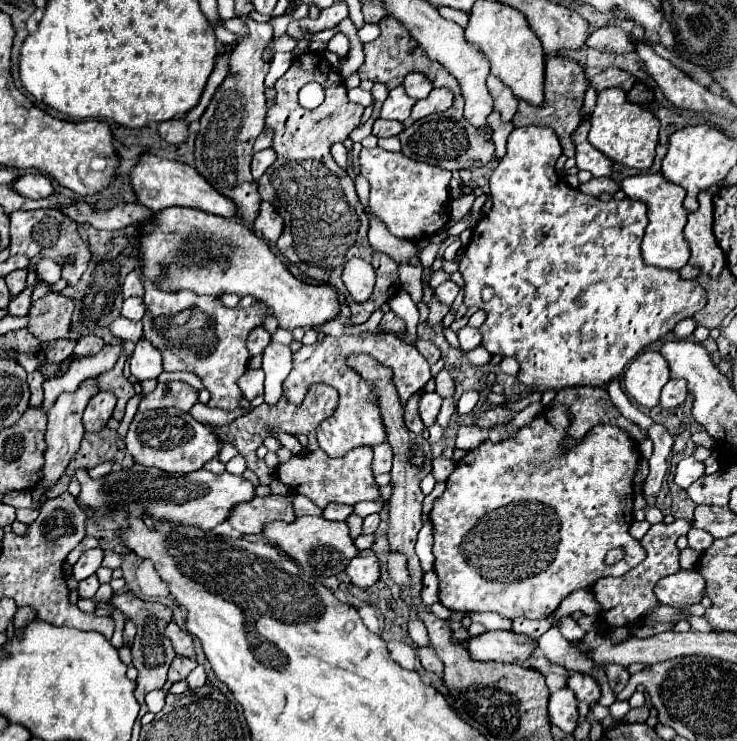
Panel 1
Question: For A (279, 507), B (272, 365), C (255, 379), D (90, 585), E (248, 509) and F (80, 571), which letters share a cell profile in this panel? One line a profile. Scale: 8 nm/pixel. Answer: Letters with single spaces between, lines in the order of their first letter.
A E
B
C
D
F

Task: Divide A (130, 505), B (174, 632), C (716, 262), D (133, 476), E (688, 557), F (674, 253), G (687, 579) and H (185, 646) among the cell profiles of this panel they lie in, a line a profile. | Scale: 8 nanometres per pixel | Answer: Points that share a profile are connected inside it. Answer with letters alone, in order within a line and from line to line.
A D
B H
C
E
F
G

